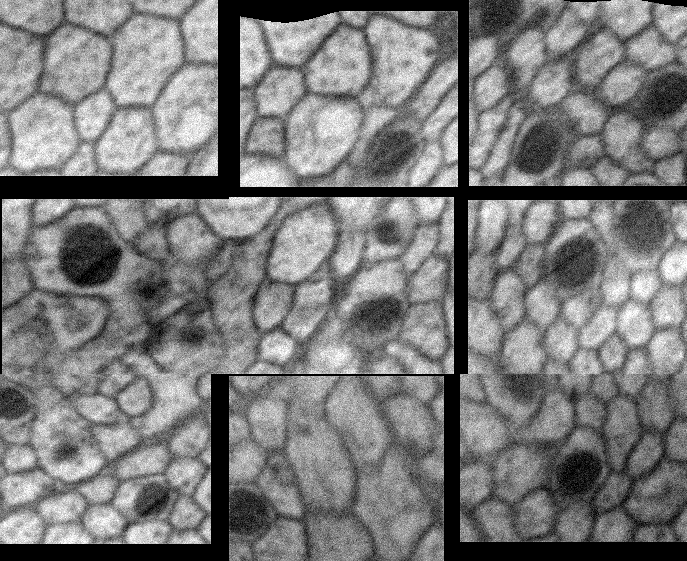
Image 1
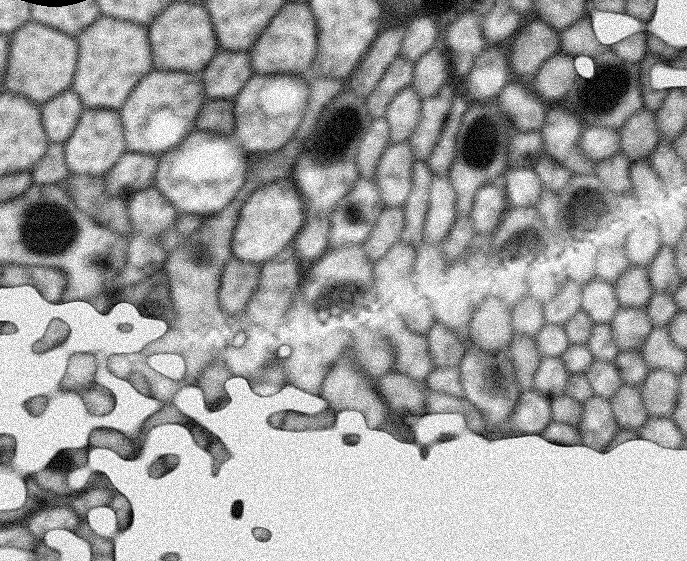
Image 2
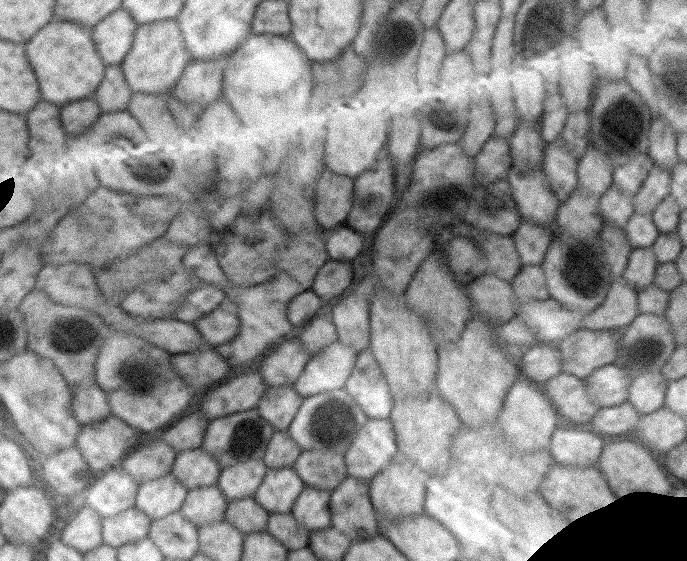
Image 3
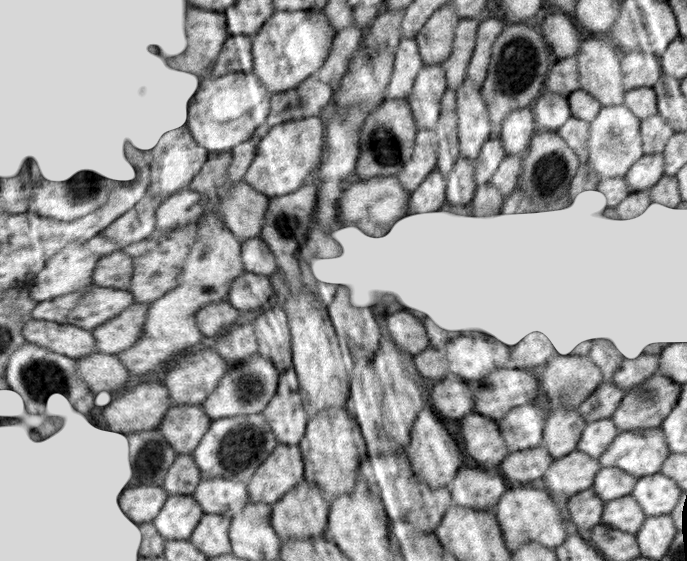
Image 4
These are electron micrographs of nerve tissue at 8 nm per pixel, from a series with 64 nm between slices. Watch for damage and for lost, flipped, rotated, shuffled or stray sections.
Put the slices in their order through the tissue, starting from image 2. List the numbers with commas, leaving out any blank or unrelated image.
2, 1, 3, 4

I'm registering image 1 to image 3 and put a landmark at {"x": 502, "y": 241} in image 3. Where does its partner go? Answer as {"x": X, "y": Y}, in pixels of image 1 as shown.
{"x": 432, "y": 365}

